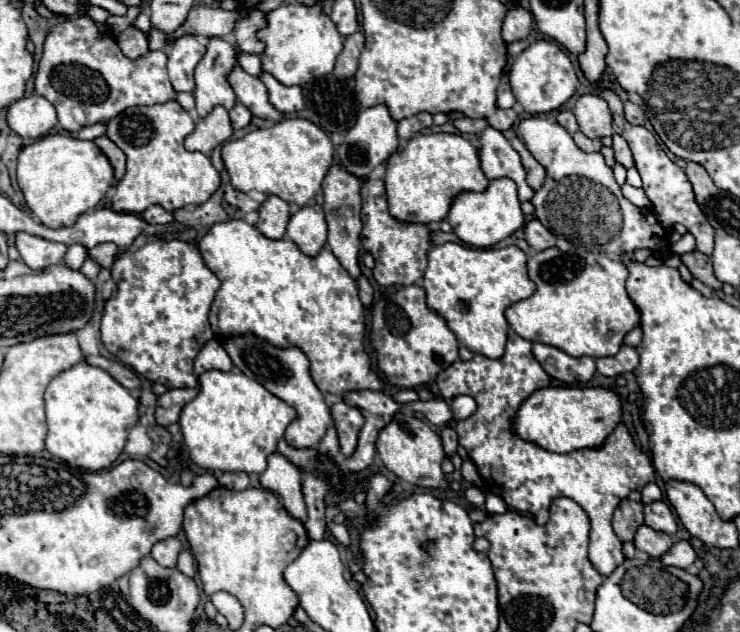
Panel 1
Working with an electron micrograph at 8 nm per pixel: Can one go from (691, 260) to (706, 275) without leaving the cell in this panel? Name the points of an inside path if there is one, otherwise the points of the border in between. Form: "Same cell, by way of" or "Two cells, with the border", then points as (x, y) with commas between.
Same cell, by way of (697, 269)

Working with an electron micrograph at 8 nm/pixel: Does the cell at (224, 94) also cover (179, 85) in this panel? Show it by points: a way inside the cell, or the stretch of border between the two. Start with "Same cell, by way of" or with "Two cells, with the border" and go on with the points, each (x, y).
Two cells, with the border (193, 92), (193, 90), (195, 89), (195, 68), (196, 65), (202, 60), (204, 53), (206, 53), (207, 51), (206, 43)

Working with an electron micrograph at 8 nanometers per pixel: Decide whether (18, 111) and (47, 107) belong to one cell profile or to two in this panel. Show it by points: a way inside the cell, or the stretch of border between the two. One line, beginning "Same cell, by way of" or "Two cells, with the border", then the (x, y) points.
Same cell, by way of (44, 112)

